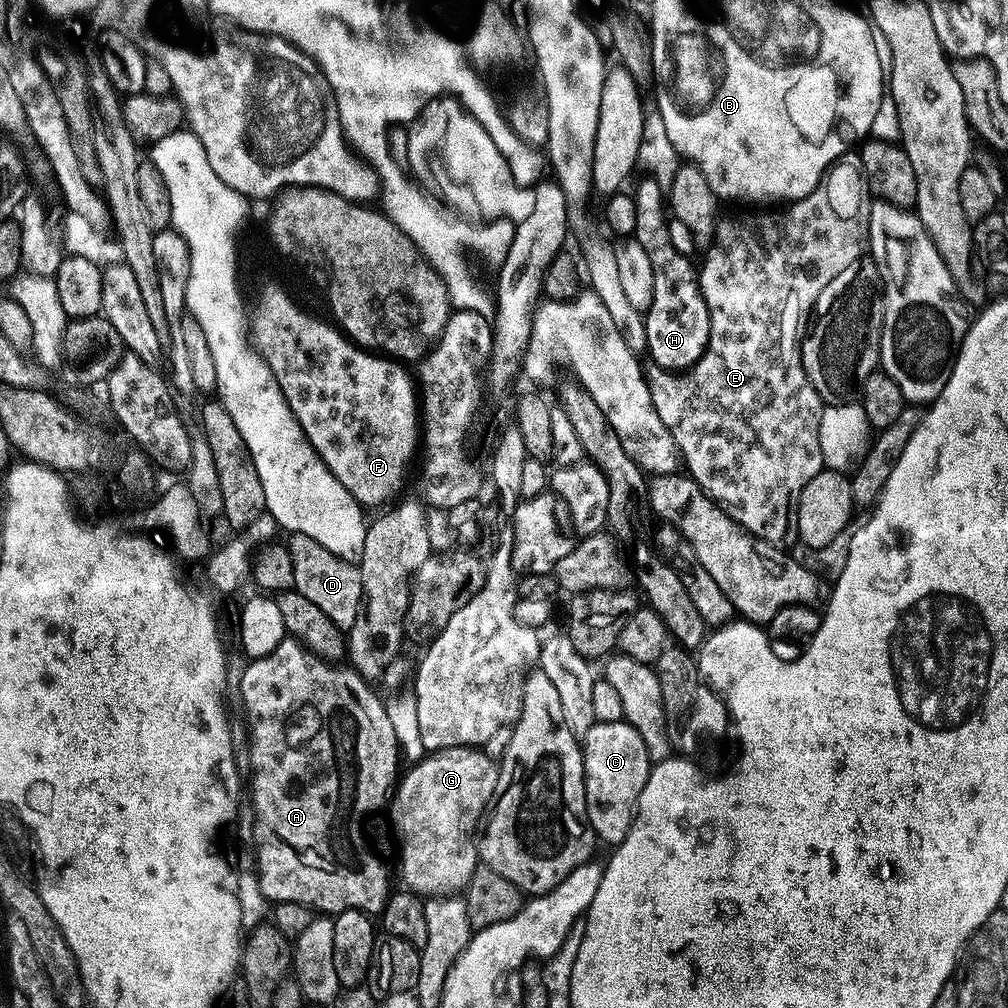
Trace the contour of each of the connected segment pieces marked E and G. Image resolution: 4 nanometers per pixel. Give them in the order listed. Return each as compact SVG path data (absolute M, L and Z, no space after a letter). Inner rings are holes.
M841 158L824 173L824 178L819 186L810 195L801 200L789 203L788 210L784 212L764 212L761 216L732 216L729 220L721 219L716 226L715 243L720 244L724 251L724 264L728 267L728 276L716 276L712 280L712 288L716 291L716 300L724 304L721 308L713 307L710 312L712 321L712 331L708 333L708 349L705 350L699 362L687 369L684 374L687 380L672 380L672 370L667 376L660 376L660 372L652 372L652 387L650 392L656 392L654 406L671 432L674 442L679 448L679 455L683 463L688 463L687 475L692 477L701 489L713 500L731 509L730 515L742 525L746 531L753 536L764 540L773 549L788 548L798 540L798 502L801 500L802 490L814 474L818 474L816 467L820 464L819 449L816 449L816 421L818 415L816 391L814 386L808 383L808 376L800 377L803 370L796 364L795 339L793 333L798 332L796 326L796 316L800 316L800 300L808 296L808 288L819 287L825 280L834 279L838 274L842 274L840 268L846 272L844 264L848 265L848 260L852 256L861 259L856 255L859 252L862 256L866 250L860 247L860 240L870 240L868 235L868 209L873 203L874 196L870 191L869 177L865 176L864 169L855 159Z
M475 747L470 748L449 748L441 750L435 754L425 755L424 759L413 763L408 773L399 777L394 791L390 796L390 824L396 827L396 836L400 839L400 876L404 879L403 887L411 890L424 898L452 898L457 894L463 893L468 887L470 878L474 874L478 863L478 840L472 831L477 831L486 809L491 805L496 794L496 773L498 764L495 759L488 756L484 750L477 750Z

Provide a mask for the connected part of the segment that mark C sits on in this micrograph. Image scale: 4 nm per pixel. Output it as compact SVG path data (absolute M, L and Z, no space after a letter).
M623 719L597 723L586 737L586 783L588 786L588 821L596 832L597 841L619 842L626 838L630 818L636 815L636 797L642 790L644 781L652 771L653 761L644 750L642 738L636 735Z

